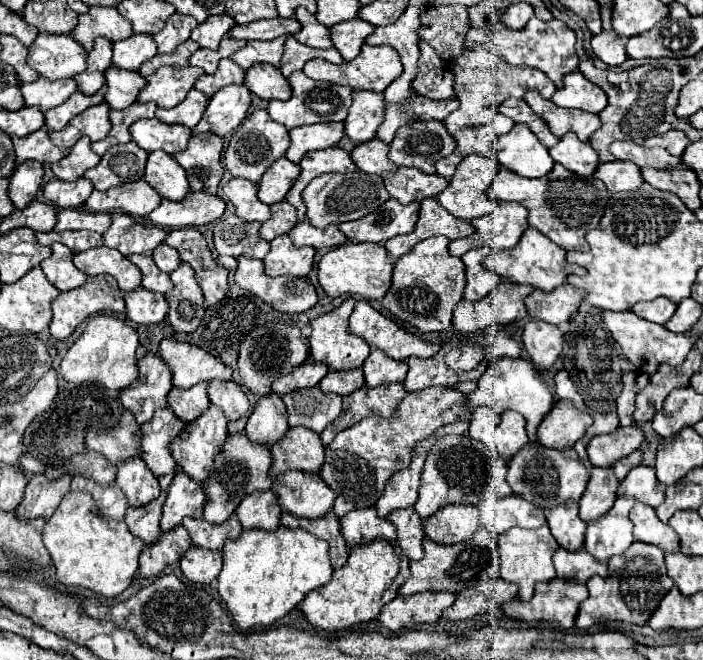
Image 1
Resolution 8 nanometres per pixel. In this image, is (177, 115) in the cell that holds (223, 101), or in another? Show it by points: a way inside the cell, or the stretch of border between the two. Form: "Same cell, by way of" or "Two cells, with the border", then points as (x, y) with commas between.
Two cells, with the border (192, 129), (202, 119), (204, 110), (206, 110), (209, 104), (209, 99)

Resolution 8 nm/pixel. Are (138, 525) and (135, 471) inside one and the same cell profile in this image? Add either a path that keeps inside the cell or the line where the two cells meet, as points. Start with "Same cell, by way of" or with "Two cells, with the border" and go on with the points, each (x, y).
Two cells, with the border (129, 507), (139, 508), (140, 506), (146, 506), (146, 504), (150, 504), (150, 502), (156, 500), (158, 496), (164, 494)

